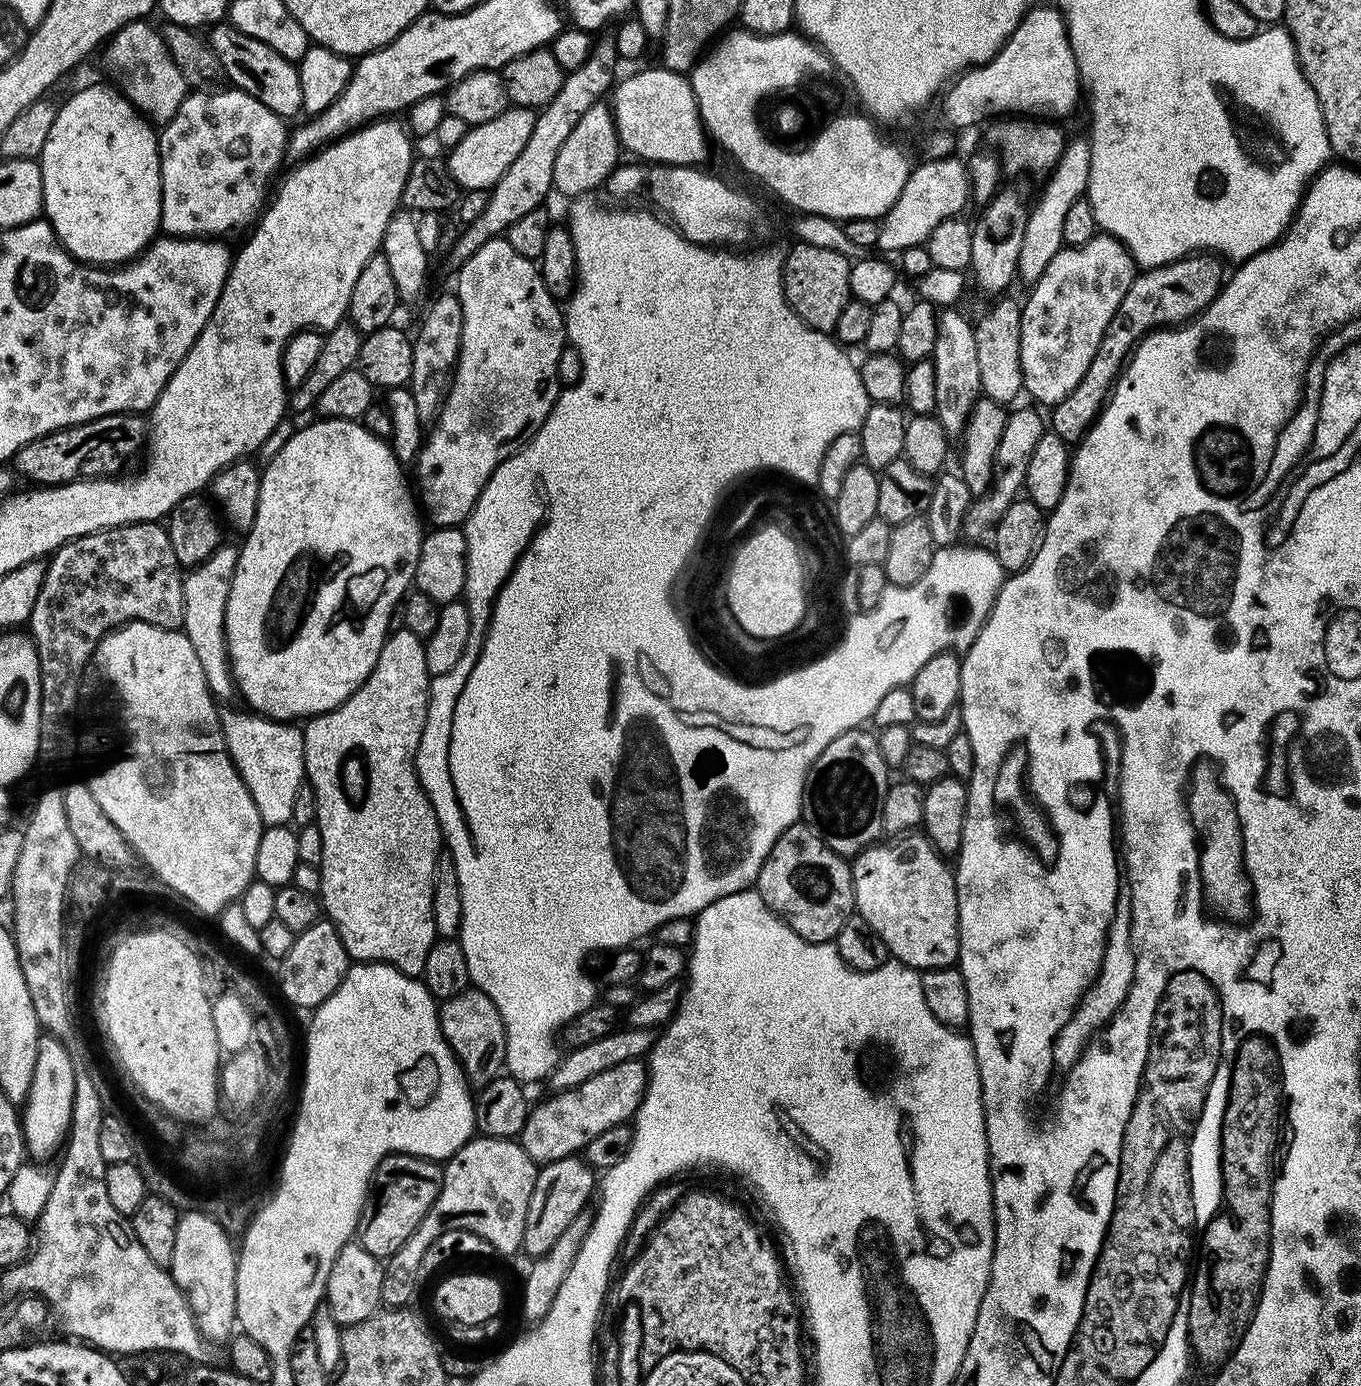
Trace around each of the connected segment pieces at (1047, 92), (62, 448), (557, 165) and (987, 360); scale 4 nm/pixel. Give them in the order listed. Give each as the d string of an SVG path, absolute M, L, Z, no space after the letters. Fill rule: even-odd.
M1043 4L1025 14L994 58L961 72L947 85L944 101L943 96L939 101L946 123L968 128L971 124L983 125L1001 114L1060 122L1063 116L1075 110L1076 102L1082 98L1082 81L1070 46L1068 27L1064 15L1055 6Z
M115 412L112 416L76 424L72 428L60 428L57 432L34 438L34 442L26 442L26 446L12 455L10 464L17 477L25 476L36 486L68 484L83 473L80 471L87 464L93 477L112 478L117 475L116 467L126 463L145 444L145 417L131 412Z
M601 102L590 106L582 118L578 118L578 126L570 130L566 142L558 150L558 158L554 161L553 189L564 196L584 198L596 187L607 185L609 176L616 171L621 163L622 149L616 133L616 123L612 117L611 107ZM620 160L620 161L619 161Z
M1000 300L989 312L980 316L980 321L975 321L972 334L978 352L978 378L980 379L981 393L987 399L999 404L1011 405L1011 400L1016 400L1024 392L1024 379L1022 378L1022 360L1020 358L1020 308L1012 300Z

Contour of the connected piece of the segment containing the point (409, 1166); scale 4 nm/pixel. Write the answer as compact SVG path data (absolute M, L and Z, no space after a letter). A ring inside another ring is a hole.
M393 1154L380 1161L374 1173L374 1200L376 1209L372 1217L361 1219L358 1225L358 1242L370 1254L374 1254L381 1262L398 1254L402 1246L406 1246L406 1238L418 1230L422 1218L434 1206L438 1194L442 1190L444 1169L437 1161L425 1160L423 1156L406 1156Z

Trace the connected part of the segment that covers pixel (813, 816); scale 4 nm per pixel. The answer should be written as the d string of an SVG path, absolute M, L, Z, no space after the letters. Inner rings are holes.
M867 727L851 728L834 742L830 742L820 752L820 757L813 760L812 767L808 769L808 776L804 780L804 807L803 819L834 850L845 858L855 858L859 852L871 848L884 836L882 826L882 802L886 798L886 790L890 783L890 765L882 758L880 741L875 735L868 733Z

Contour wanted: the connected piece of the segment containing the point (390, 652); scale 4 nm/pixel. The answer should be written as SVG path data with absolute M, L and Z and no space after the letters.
M408 628L391 633L384 639L382 650L378 654L378 662L374 662L374 670L362 682L362 686L346 702L342 702L332 712L323 712L321 716L311 717L303 725L304 734L304 775L311 784L316 795L316 823L322 830L322 862L318 866L322 886L319 901L322 912L332 921L342 938L342 946L346 946L349 957L356 962L375 962L390 964L400 972L417 978L423 977L426 966L426 954L430 954L430 946L437 942L434 926L434 878L436 863L442 851L442 833L440 819L436 816L434 806L428 801L428 795L420 784L416 773L416 747L420 745L422 730L428 717L428 693L432 686L432 677L428 675L426 666L426 650L424 640Z

